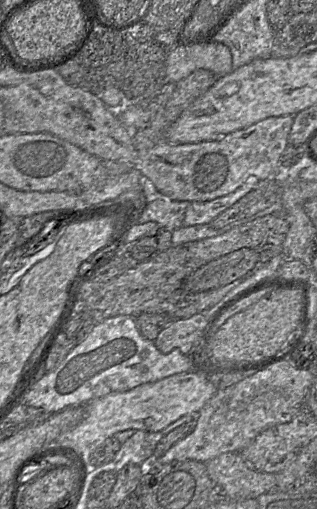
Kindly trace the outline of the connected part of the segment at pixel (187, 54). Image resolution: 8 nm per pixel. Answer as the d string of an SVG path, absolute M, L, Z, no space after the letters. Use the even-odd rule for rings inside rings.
M211 39L179 42L167 51L163 70L163 89L200 69L210 71L216 78L231 73L233 67L230 49Z

